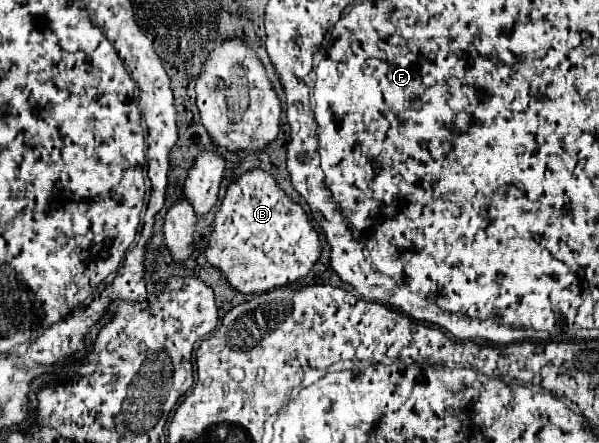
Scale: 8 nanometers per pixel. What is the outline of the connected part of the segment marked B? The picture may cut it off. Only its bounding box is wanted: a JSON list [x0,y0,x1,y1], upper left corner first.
[203,168,321,294]

